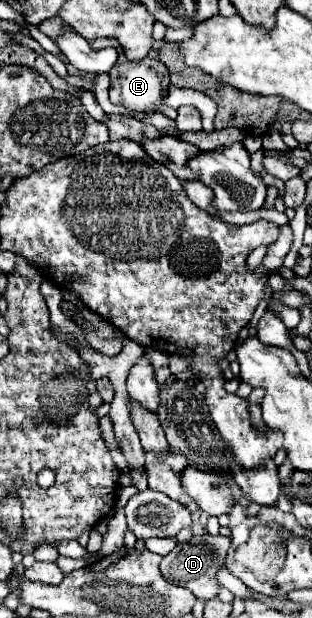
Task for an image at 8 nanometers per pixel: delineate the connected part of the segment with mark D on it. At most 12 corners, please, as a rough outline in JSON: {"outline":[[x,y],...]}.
{"outline":[[197,534],[177,544],[161,574],[197,598],[217,596],[227,536]]}

